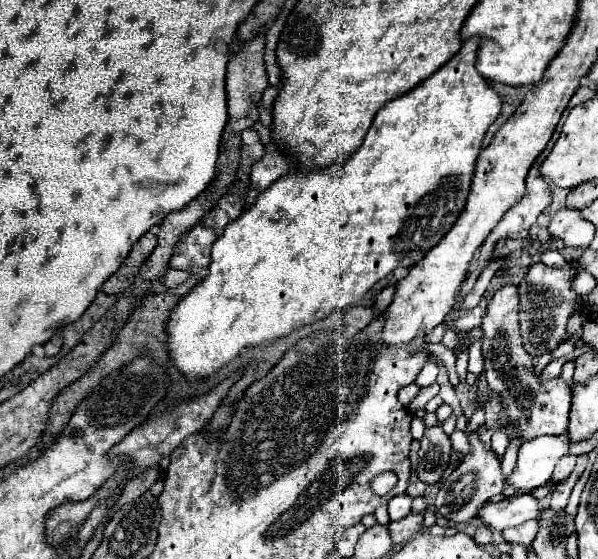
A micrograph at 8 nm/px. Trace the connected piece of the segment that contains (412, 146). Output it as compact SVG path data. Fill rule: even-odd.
M466 40L462 44L460 52L454 58L450 58L440 70L436 70L430 78L420 82L406 96L400 96L400 98L392 100L390 104L386 104L384 108L380 108L368 134L366 134L366 140L356 150L356 154L350 156L350 160L330 164L318 172L310 172L304 176L302 176L302 172L296 172L296 170L282 176L270 188L266 188L250 208L246 208L234 222L230 222L226 226L224 234L212 246L212 262L208 266L210 268L208 276L204 280L200 280L186 296L180 298L180 302L174 306L174 310L170 312L170 318L166 322L166 344L164 344L166 354L190 384L198 384L200 380L206 380L208 376L216 374L222 366L226 366L234 358L238 358L240 352L244 352L248 346L270 346L278 338L290 334L306 324L314 324L314 322L330 316L336 310L350 308L350 306L358 304L366 296L366 292L376 282L386 278L394 268L398 268L400 264L404 266L404 262L412 262L412 264L420 262L422 256L442 240L442 236L456 222L456 218L466 202L474 164L480 154L484 134L486 134L488 126L496 120L496 116L500 114L500 108L502 108L500 96L488 86L488 82L474 68L476 48L478 48L478 40Z

